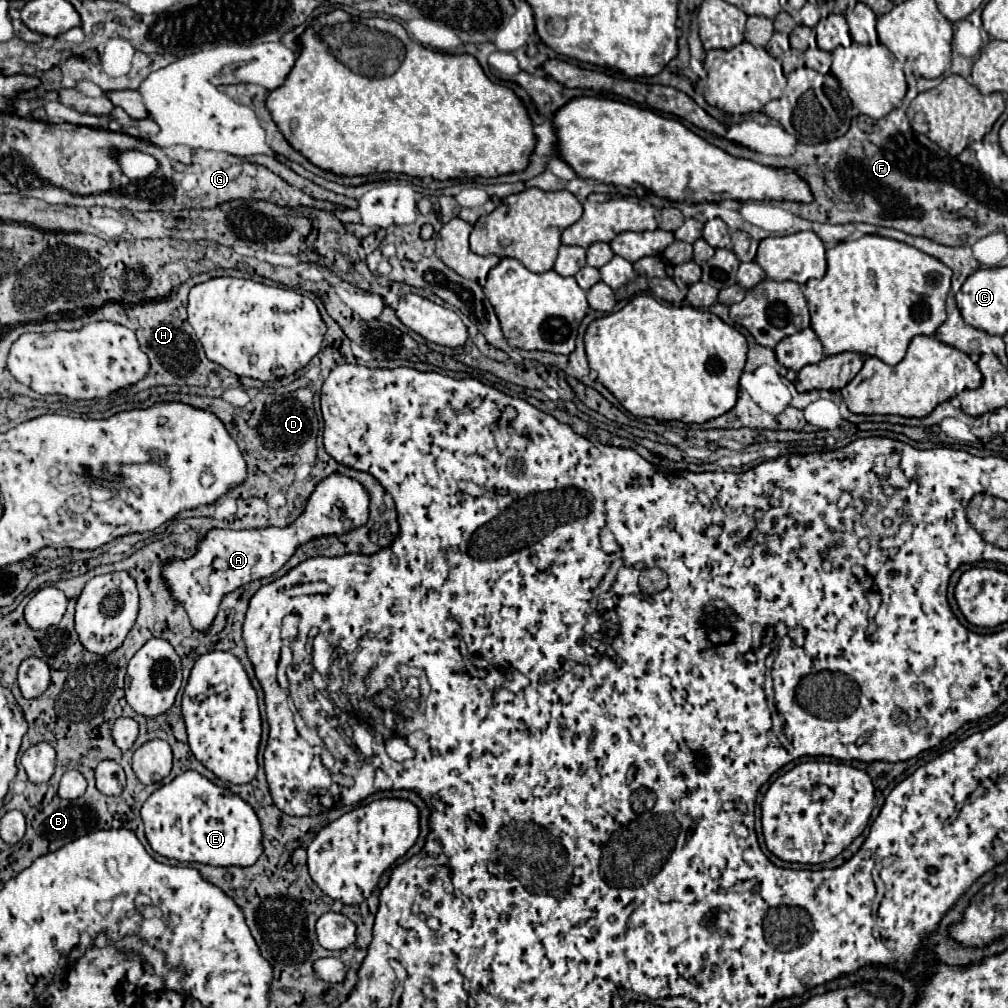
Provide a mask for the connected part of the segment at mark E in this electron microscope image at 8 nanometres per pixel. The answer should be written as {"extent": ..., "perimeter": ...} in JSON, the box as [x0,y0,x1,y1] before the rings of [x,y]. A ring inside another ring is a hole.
{"extent":[140,771,262,867],"perimeter":[[[184,771],[168,785],[156,789],[144,801],[140,817],[152,851],[168,859],[216,867],[248,867],[262,853],[262,829],[254,809],[238,795],[216,787],[196,771]]]}

